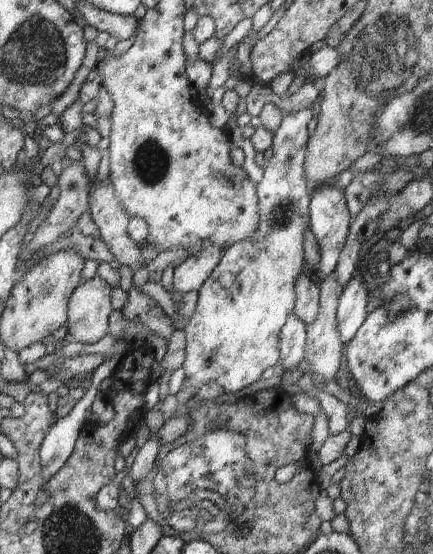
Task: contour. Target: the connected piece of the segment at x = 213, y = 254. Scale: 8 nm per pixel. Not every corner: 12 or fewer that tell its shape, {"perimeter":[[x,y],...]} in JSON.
{"perimeter":[[211,244],[176,266],[173,290],[197,293],[219,264]]}

